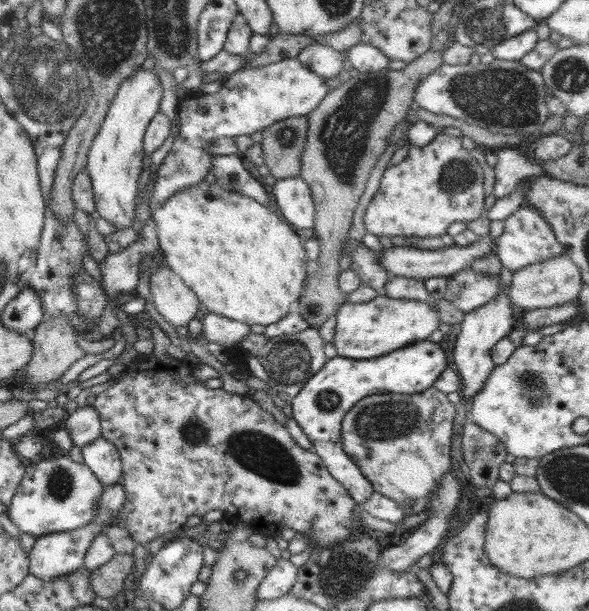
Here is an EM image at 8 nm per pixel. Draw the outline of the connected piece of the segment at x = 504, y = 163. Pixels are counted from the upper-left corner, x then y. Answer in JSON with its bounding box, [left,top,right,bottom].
[492,147,549,199]

